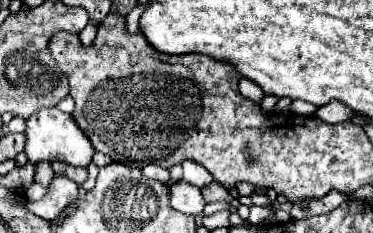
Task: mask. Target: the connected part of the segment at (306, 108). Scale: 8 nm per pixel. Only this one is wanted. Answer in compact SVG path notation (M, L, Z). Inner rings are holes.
M295 100L291 103L290 112L298 116L311 116L317 108L317 106L303 100Z

